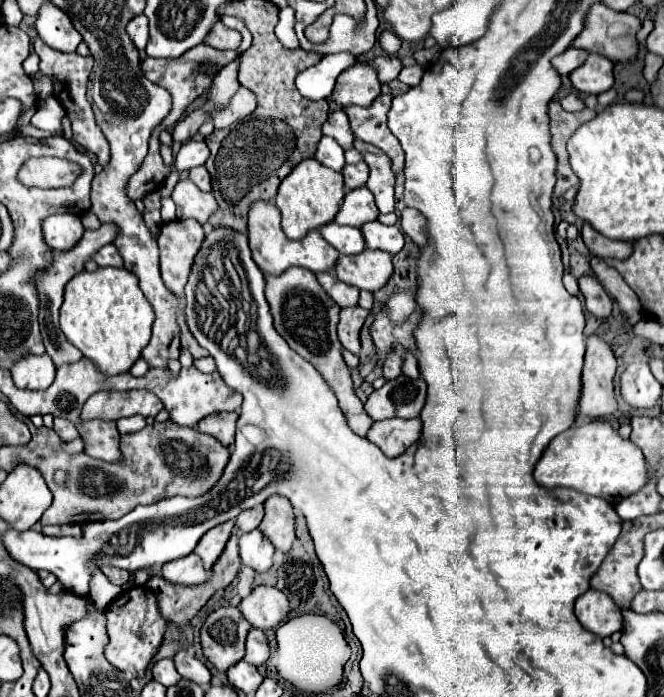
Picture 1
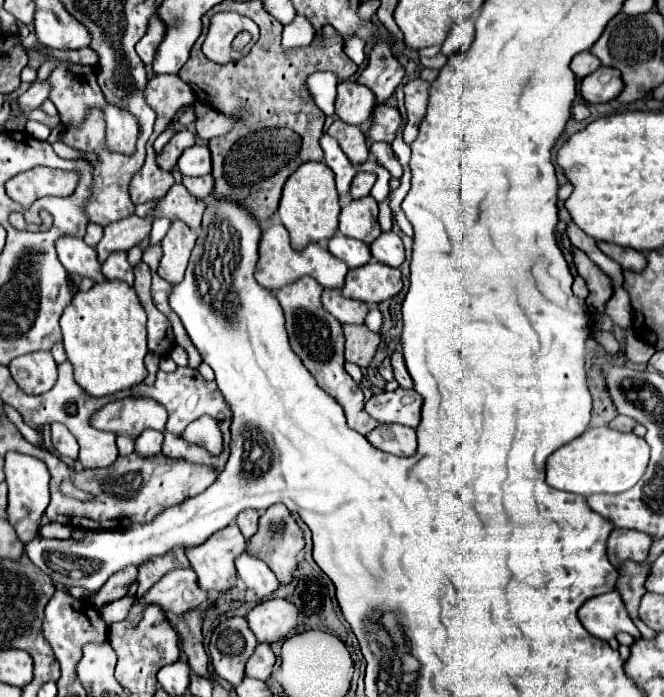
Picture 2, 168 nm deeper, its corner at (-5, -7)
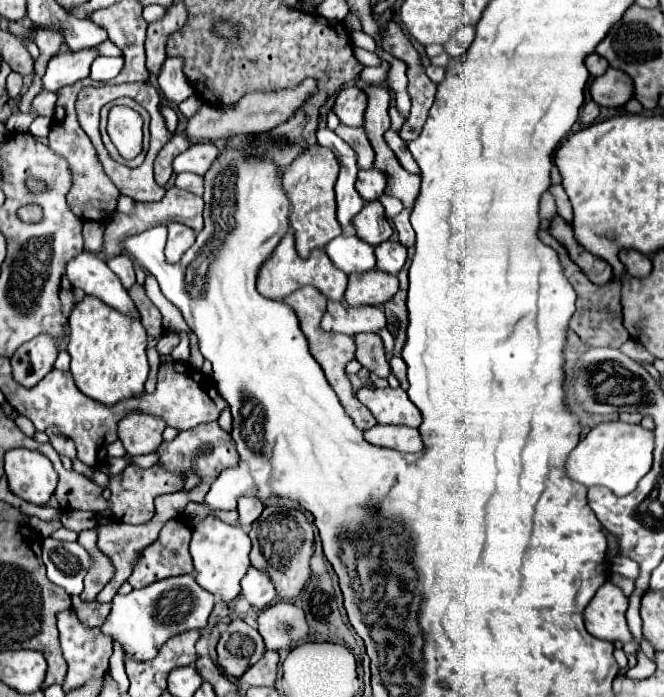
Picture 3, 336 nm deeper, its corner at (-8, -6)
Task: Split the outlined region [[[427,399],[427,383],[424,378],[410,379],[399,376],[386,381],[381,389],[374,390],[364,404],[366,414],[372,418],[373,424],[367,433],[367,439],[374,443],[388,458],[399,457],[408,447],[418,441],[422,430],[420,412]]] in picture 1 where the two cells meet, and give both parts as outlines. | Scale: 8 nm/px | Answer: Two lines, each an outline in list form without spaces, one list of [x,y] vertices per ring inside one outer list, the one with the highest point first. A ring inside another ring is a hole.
[[[399,376],[386,381],[381,389],[374,390],[364,404],[366,414],[373,422],[393,418],[419,418],[427,399],[427,383],[424,378],[410,379]]]
[[[393,418],[373,422],[367,433],[367,439],[379,447],[386,457],[399,457],[408,447],[418,441],[422,425],[419,418]]]

